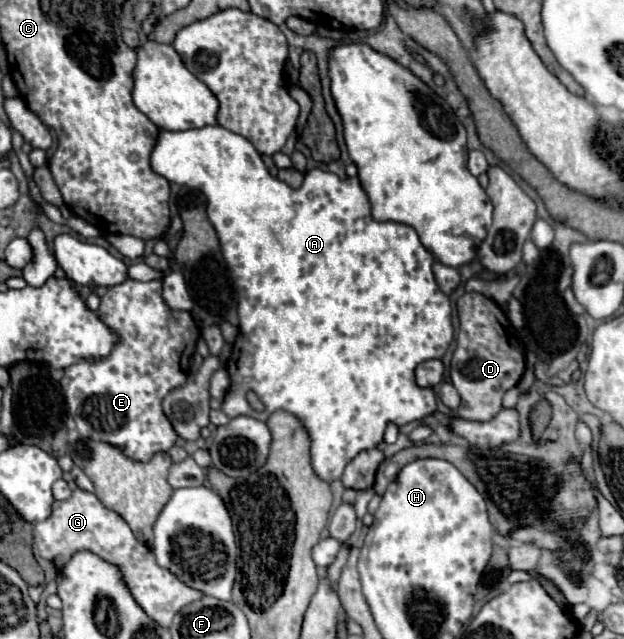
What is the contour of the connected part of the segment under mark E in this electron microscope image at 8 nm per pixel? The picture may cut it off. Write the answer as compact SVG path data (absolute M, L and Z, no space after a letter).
M127 280L119 286L109 288L107 294L101 298L97 316L117 334L117 342L109 356L101 360L81 358L77 364L65 368L61 388L69 406L69 414L75 418L81 438L107 442L119 448L131 460L147 462L155 452L167 452L177 442L177 434L163 414L161 400L167 396L169 390L181 386L187 380L187 364L181 360L183 346L195 346L199 338L199 328L189 312L171 310L163 302L161 280Z

